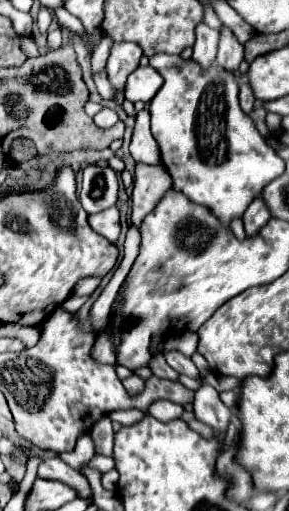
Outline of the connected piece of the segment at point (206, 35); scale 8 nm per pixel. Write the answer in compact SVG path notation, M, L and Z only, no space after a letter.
M201 23L201 25L197 25L195 33L197 33L197 41L193 45L193 59L199 65L207 67L207 65L211 65L215 61L217 43L219 43L219 31L211 29L205 23Z

